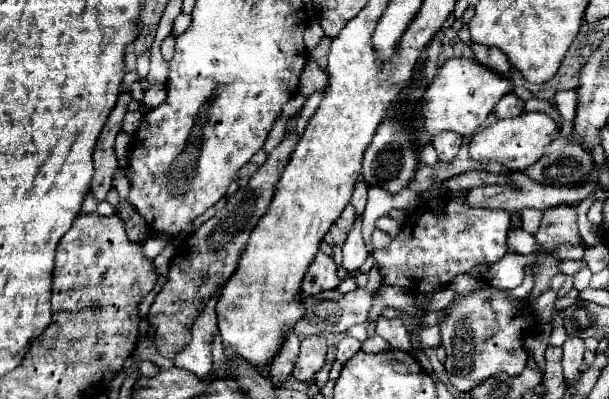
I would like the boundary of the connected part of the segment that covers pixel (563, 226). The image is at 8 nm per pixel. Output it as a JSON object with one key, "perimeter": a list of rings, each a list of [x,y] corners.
{"perimeter":[[[555,205],[545,209],[535,239],[547,249],[561,243],[581,245],[581,235],[577,229],[577,205]]]}

